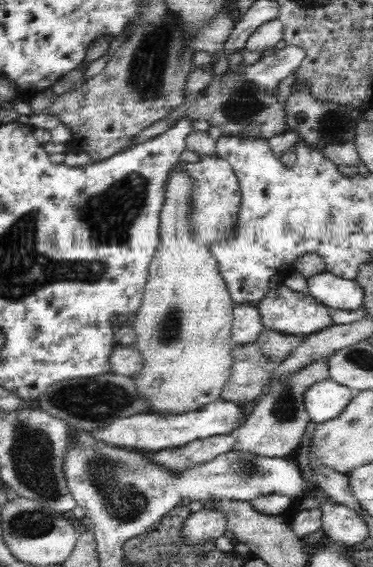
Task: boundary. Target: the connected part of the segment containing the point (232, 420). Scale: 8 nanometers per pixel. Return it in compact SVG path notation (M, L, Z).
M227 400L207 403L199 410L187 411L186 414L149 414L143 411L131 417L120 417L100 430L92 431L96 440L114 447L127 447L137 451L155 453L164 449L184 447L196 439L205 439L214 435L234 434L239 423L243 422L241 407Z

